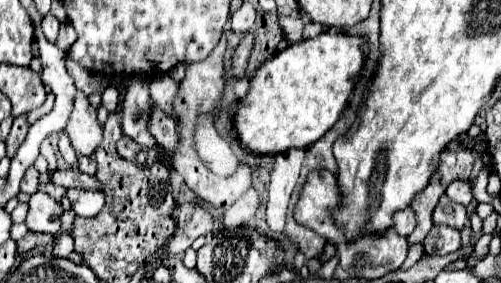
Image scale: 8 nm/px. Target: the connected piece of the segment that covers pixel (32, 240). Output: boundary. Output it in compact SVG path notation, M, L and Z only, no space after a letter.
M26 233L16 245L16 251L22 255L22 253L28 253L30 249L38 247L38 245L50 245L52 243L52 237L46 235L46 233Z

